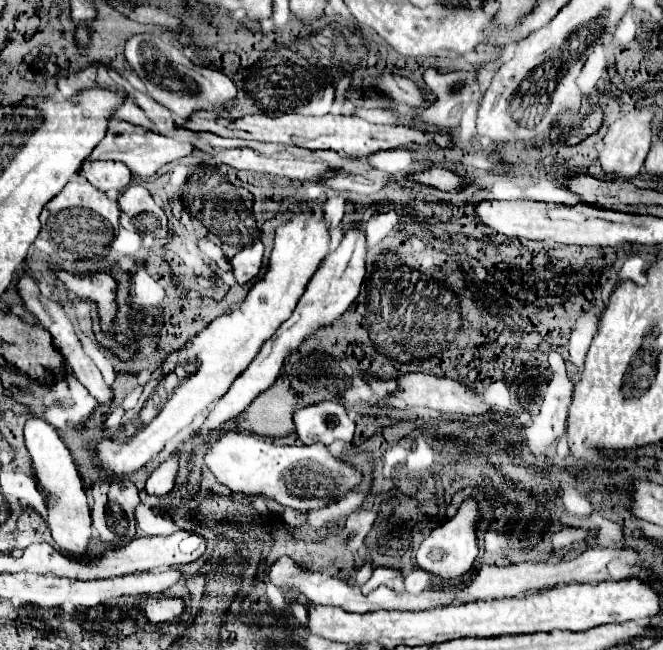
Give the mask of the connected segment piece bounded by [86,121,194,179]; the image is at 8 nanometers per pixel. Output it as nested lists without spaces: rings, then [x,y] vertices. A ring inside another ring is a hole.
[[[118,121],[118,123],[108,125],[104,139],[96,145],[96,149],[88,155],[86,161],[120,161],[130,169],[132,175],[146,179],[146,177],[152,177],[162,165],[190,155],[192,149],[194,147],[190,143],[178,143],[160,133],[152,133],[140,125],[134,125],[128,121]]]

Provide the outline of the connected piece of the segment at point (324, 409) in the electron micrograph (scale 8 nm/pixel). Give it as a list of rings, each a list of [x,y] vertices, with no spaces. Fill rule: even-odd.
[[[320,401],[298,409],[294,425],[296,435],[304,445],[312,445],[316,441],[330,445],[336,439],[348,443],[354,435],[354,421],[346,415],[344,405],[336,401]]]

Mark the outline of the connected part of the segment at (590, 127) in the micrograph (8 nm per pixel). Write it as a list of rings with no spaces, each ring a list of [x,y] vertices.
[[[594,107],[594,111],[592,111],[592,113],[590,113],[582,123],[580,123],[580,129],[566,137],[566,143],[568,143],[568,145],[578,143],[580,139],[584,139],[584,137],[592,135],[600,125],[602,125],[602,111],[600,111],[598,107]]]

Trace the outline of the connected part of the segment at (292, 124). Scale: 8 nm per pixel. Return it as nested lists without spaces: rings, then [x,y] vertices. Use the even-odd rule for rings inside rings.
[[[206,111],[194,113],[184,127],[192,131],[210,131],[220,137],[242,137],[242,139],[254,139],[254,141],[266,141],[266,143],[288,143],[288,145],[298,145],[306,149],[330,149],[336,153],[344,153],[348,157],[360,157],[368,155],[378,149],[390,149],[390,147],[402,147],[402,145],[412,145],[412,143],[428,143],[436,141],[438,145],[446,147],[450,143],[448,135],[424,135],[422,131],[416,131],[412,127],[402,127],[402,125],[376,125],[360,119],[358,115],[322,115],[322,117],[306,117],[306,115],[246,115],[242,119],[236,119],[230,123],[224,117],[216,117]]]

